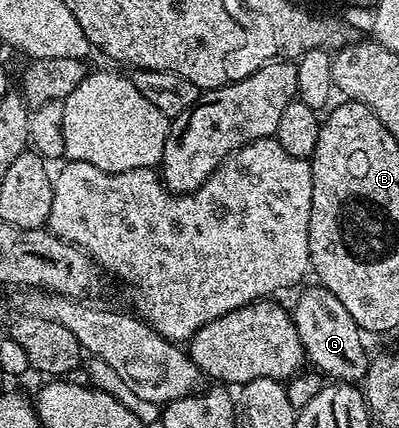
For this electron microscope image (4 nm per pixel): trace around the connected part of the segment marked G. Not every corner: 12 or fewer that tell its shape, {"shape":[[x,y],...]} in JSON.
{"shape":[[299,291],[292,322],[305,359],[329,379],[363,383],[370,354],[334,292]]}

